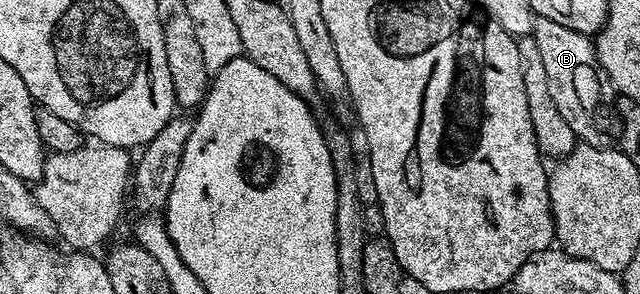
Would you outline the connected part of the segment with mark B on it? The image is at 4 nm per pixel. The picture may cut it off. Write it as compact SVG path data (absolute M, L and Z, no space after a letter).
M535 16L532 35L536 39L536 47L544 63L544 72L548 74L552 100L556 102L560 115L564 115L564 123L572 127L579 142L609 146L610 137L598 126L597 121L598 108L602 105L604 74L591 38L580 31L572 31L572 27L564 27L561 23L552 23L552 19L539 16Z

